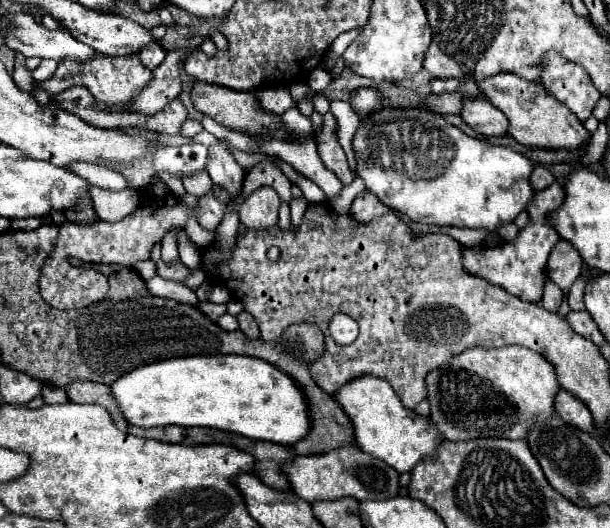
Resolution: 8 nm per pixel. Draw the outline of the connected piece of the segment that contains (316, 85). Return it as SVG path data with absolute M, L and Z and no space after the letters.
M319 66L309 73L307 82L311 89L313 89L315 92L319 92L325 89L325 87L331 83L331 75L329 72Z

